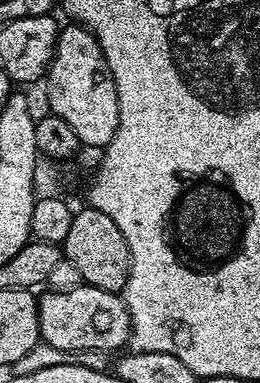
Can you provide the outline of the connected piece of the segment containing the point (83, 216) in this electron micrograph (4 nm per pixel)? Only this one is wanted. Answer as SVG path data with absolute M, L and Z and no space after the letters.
M88 205L82 207L82 211L78 210L71 221L71 229L63 244L64 258L69 259L71 265L75 265L75 269L79 269L82 280L88 286L98 287L110 293L124 292L129 276L127 237L123 237L123 233L119 233L119 225L115 225L115 221L111 221L111 217L107 217L107 213L99 213L99 209Z

